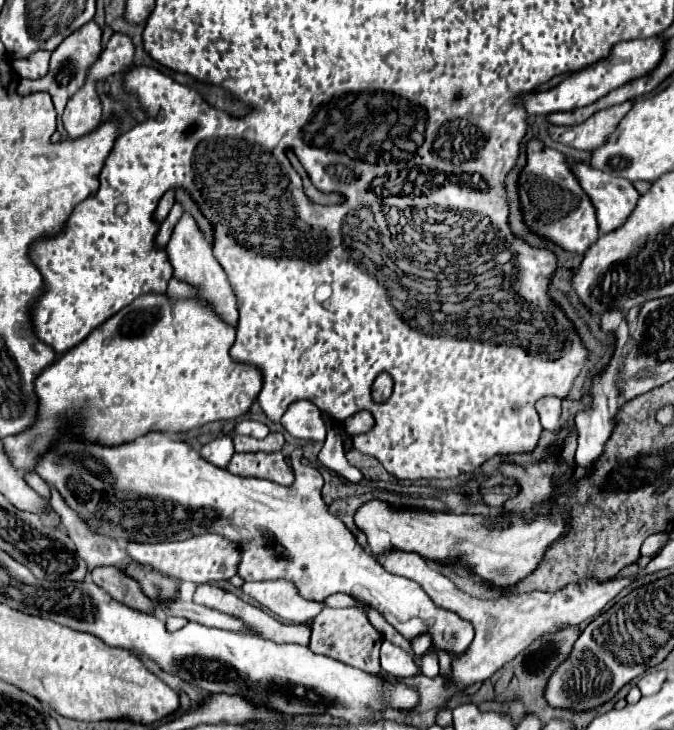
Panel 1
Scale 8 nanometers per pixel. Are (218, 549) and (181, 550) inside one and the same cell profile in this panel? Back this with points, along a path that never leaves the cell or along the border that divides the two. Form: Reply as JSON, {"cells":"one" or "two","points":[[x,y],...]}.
{"cells":"one","points":[[200,547]]}

